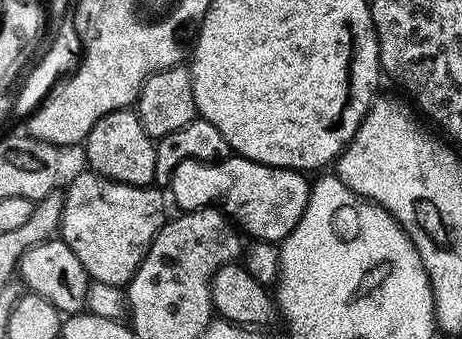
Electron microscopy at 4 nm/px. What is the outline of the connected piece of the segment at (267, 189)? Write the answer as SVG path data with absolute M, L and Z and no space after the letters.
M235 154L217 164L187 160L174 170L170 200L186 212L215 206L257 241L283 242L300 225L308 206L310 180L304 176L295 168L271 168Z

